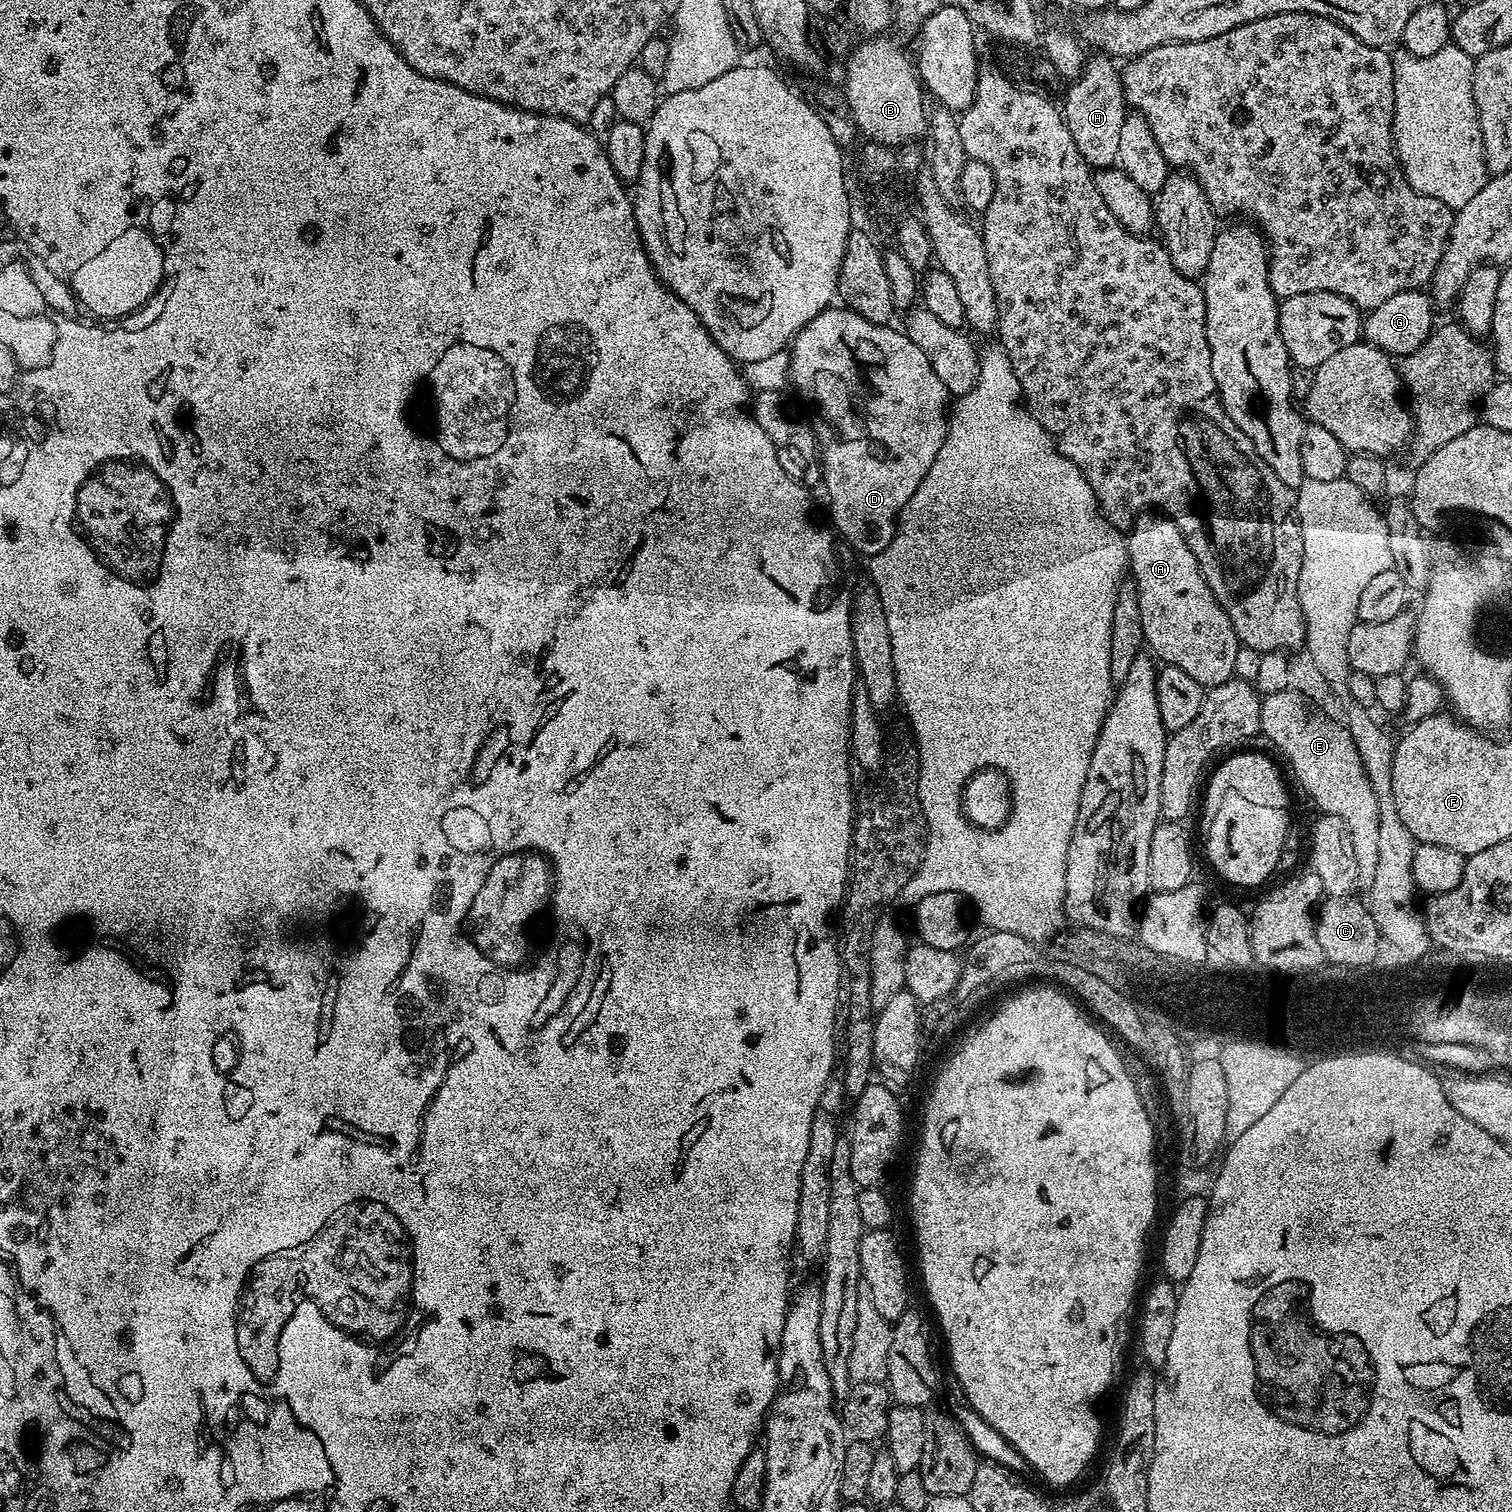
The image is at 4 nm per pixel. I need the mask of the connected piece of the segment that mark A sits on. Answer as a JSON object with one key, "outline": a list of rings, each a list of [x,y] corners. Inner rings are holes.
{"outline":[[[1144,514],[1133,523],[1126,539],[1147,651],[1161,665],[1178,666],[1206,690],[1233,679],[1234,658],[1242,645],[1176,523],[1163,514]]]}

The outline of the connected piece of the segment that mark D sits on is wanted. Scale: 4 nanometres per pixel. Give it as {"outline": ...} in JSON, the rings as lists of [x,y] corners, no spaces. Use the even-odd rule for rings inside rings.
{"outline":[[[830,306],[825,312],[819,312],[816,317],[805,326],[801,332],[792,339],[790,351],[788,352],[788,378],[791,387],[796,387],[796,392],[804,400],[809,400],[812,404],[817,404],[816,416],[821,420],[820,428],[824,432],[837,432],[840,436],[819,437],[818,444],[818,464],[824,467],[824,492],[828,495],[828,508],[832,511],[831,527],[853,548],[856,552],[861,552],[864,558],[876,556],[890,542],[896,533],[896,521],[900,519],[900,512],[910,502],[914,490],[926,478],[934,458],[938,458],[938,450],[942,450],[942,442],[948,433],[948,416],[946,409],[950,404],[950,395],[944,388],[941,379],[934,374],[934,369],[930,362],[918,348],[908,338],[903,331],[895,332],[888,324],[875,324],[866,318],[862,318],[858,313],[852,312],[843,306]]]}

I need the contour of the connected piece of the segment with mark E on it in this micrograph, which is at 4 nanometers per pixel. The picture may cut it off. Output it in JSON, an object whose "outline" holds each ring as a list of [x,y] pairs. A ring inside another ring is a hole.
{"outline":[[[1293,690],[1275,692],[1264,696],[1260,702],[1260,732],[1268,735],[1278,747],[1284,751],[1292,772],[1304,792],[1320,807],[1321,813],[1337,816],[1346,822],[1350,830],[1350,842],[1354,842],[1354,859],[1358,862],[1359,883],[1371,885],[1374,878],[1374,866],[1378,866],[1378,820],[1380,803],[1370,784],[1370,778],[1362,764],[1362,758],[1350,738],[1347,727],[1343,723],[1335,724],[1332,720],[1323,720],[1320,716],[1311,716],[1304,700]]]}

